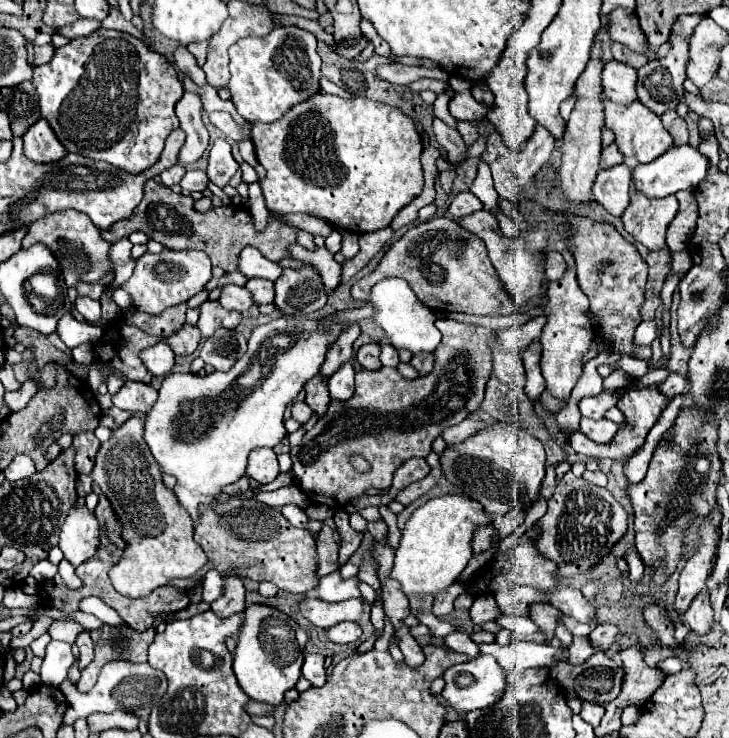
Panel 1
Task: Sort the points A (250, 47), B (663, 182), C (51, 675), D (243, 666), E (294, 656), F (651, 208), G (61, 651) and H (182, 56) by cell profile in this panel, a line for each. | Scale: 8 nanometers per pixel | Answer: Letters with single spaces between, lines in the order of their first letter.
A
B
C G
D E
F
H

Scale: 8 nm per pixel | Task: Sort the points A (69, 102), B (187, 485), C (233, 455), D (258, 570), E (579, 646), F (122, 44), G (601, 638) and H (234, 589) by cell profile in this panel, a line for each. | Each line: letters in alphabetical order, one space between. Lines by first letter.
A F
B C
D
E
G
H

